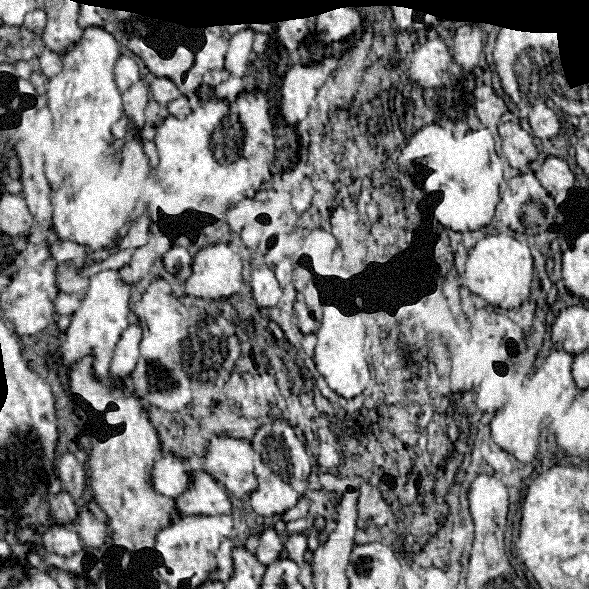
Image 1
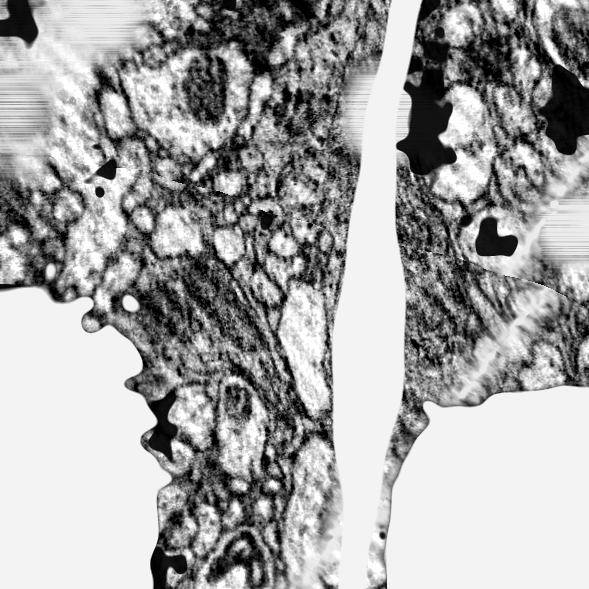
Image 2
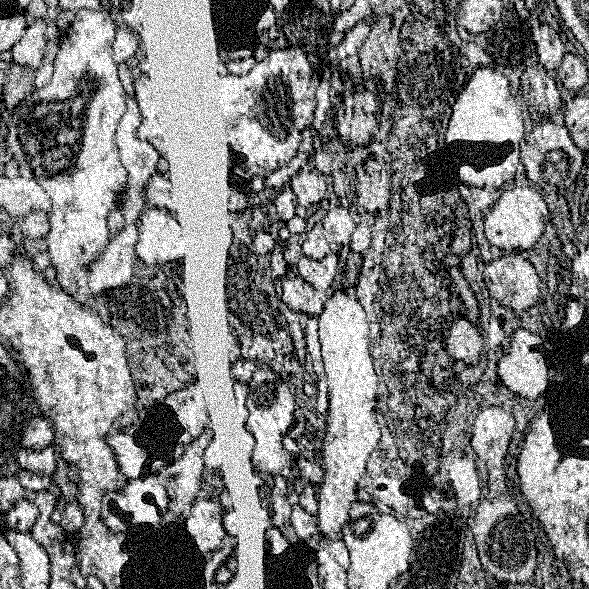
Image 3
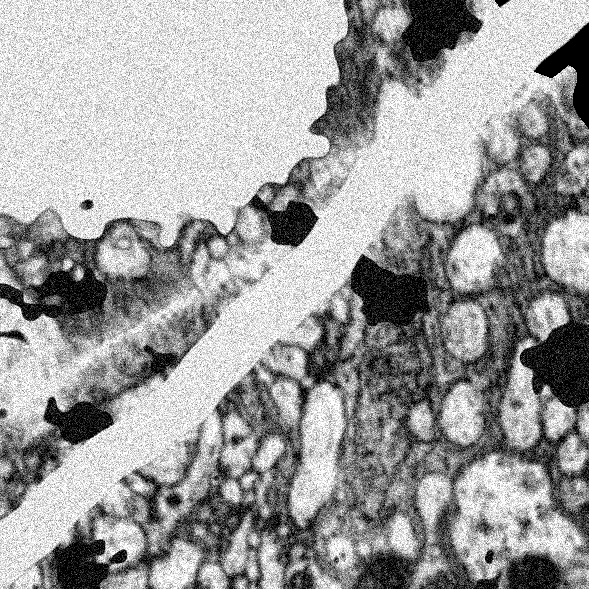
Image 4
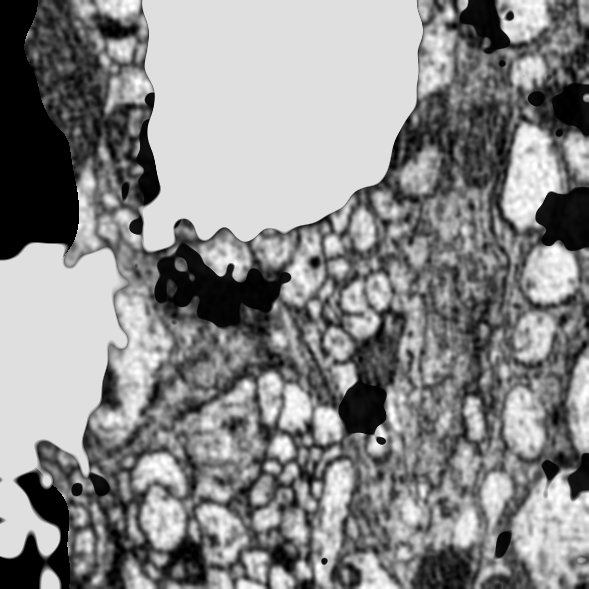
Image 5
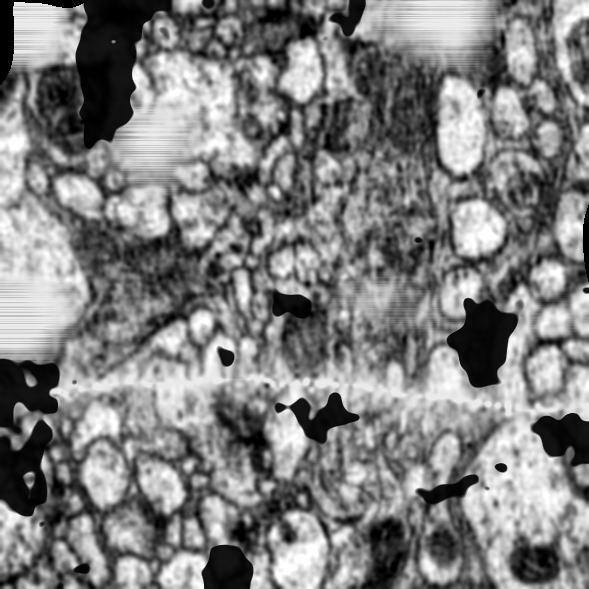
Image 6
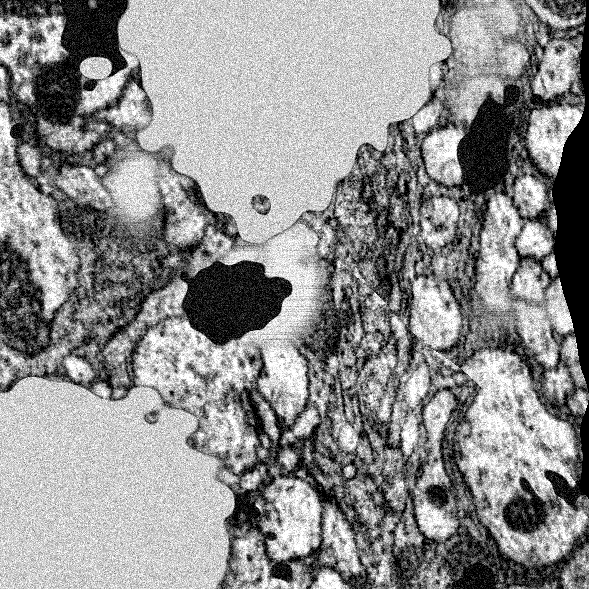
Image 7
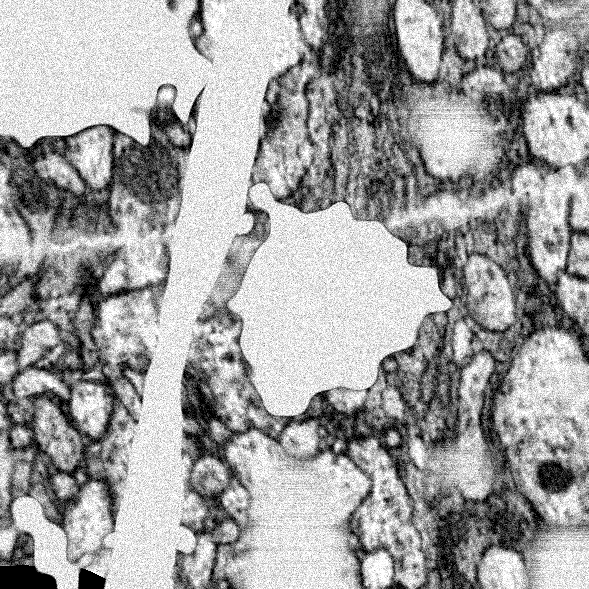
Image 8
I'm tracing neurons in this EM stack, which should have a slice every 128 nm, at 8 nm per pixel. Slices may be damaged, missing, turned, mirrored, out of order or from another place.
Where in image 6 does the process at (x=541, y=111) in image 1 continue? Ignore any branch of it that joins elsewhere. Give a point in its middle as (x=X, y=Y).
(x=542, y=97)

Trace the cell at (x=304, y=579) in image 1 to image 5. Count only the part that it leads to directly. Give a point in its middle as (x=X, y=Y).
(x=294, y=528)

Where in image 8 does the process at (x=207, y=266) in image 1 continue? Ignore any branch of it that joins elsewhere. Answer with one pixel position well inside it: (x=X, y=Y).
(x=92, y=151)

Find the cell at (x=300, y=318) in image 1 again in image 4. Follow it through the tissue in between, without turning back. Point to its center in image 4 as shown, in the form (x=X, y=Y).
(x=292, y=363)

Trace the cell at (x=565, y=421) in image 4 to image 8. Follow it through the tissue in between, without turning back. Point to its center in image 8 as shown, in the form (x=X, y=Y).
(x=585, y=256)

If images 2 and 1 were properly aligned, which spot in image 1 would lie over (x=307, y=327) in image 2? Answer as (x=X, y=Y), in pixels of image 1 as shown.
(x=351, y=363)

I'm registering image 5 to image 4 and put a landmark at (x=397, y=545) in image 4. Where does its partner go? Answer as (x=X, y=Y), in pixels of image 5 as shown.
(x=460, y=547)

